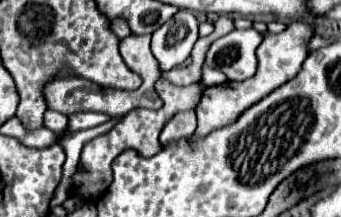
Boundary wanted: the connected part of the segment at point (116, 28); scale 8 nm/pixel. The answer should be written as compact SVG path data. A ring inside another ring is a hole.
M117 17L117 19L111 21L111 29L113 29L113 33L115 33L119 39L125 39L125 37L133 35L133 31L131 31L129 25L127 25L127 21L121 19L121 17Z

